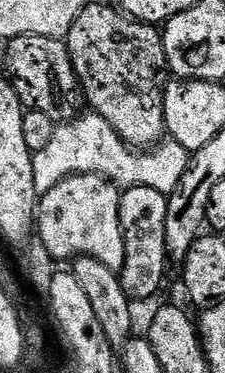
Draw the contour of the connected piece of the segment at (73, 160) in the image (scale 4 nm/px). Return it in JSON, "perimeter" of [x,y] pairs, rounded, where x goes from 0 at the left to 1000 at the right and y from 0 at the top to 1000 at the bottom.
{"perimeter":[[[356,308],[267,340],[280,346],[231,359],[209,399],[151,421],[156,480],[178,507],[209,509],[333,472],[440,472],[551,507],[676,504],[689,515],[724,515],[707,520],[751,520],[733,515],[760,515],[809,496],[813,469],[840,448],[840,410],[818,397],[756,391],[702,402],[587,402],[569,378],[511,351],[511,340],[467,314],[400,308]]]}

